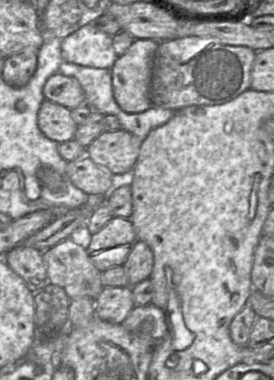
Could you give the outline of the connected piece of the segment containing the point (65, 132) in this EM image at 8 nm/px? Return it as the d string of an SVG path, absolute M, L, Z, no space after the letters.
M45 99L38 112L38 127L47 138L63 143L74 139L78 125L71 109Z

